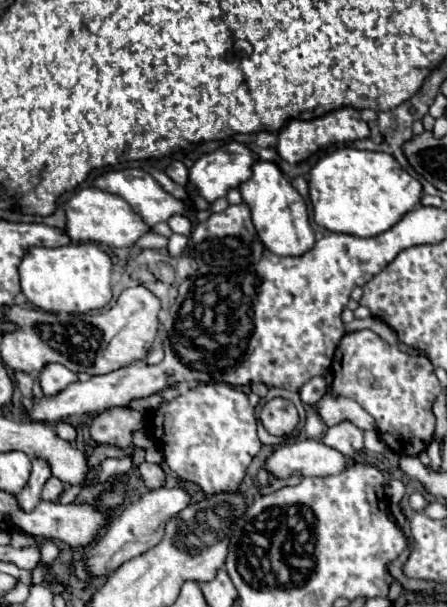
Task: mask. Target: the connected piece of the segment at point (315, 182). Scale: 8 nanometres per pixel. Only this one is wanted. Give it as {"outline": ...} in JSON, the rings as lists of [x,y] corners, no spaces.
{"outline":[[[339,148],[335,152],[329,152],[323,156],[309,172],[309,196],[313,204],[313,218],[319,226],[331,230],[331,232],[343,232],[353,236],[377,236],[385,230],[389,230],[395,222],[401,220],[403,214],[407,214],[413,206],[419,204],[421,198],[421,184],[409,176],[393,156],[385,152],[369,152],[369,150],[357,150],[357,148]]]}

